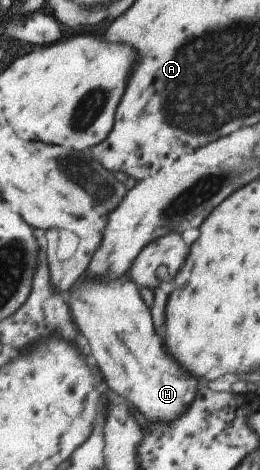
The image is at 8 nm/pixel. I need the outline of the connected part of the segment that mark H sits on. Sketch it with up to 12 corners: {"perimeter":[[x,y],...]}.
{"perimeter":[[129,279],[81,283],[73,317],[109,387],[172,424],[197,379]]}

